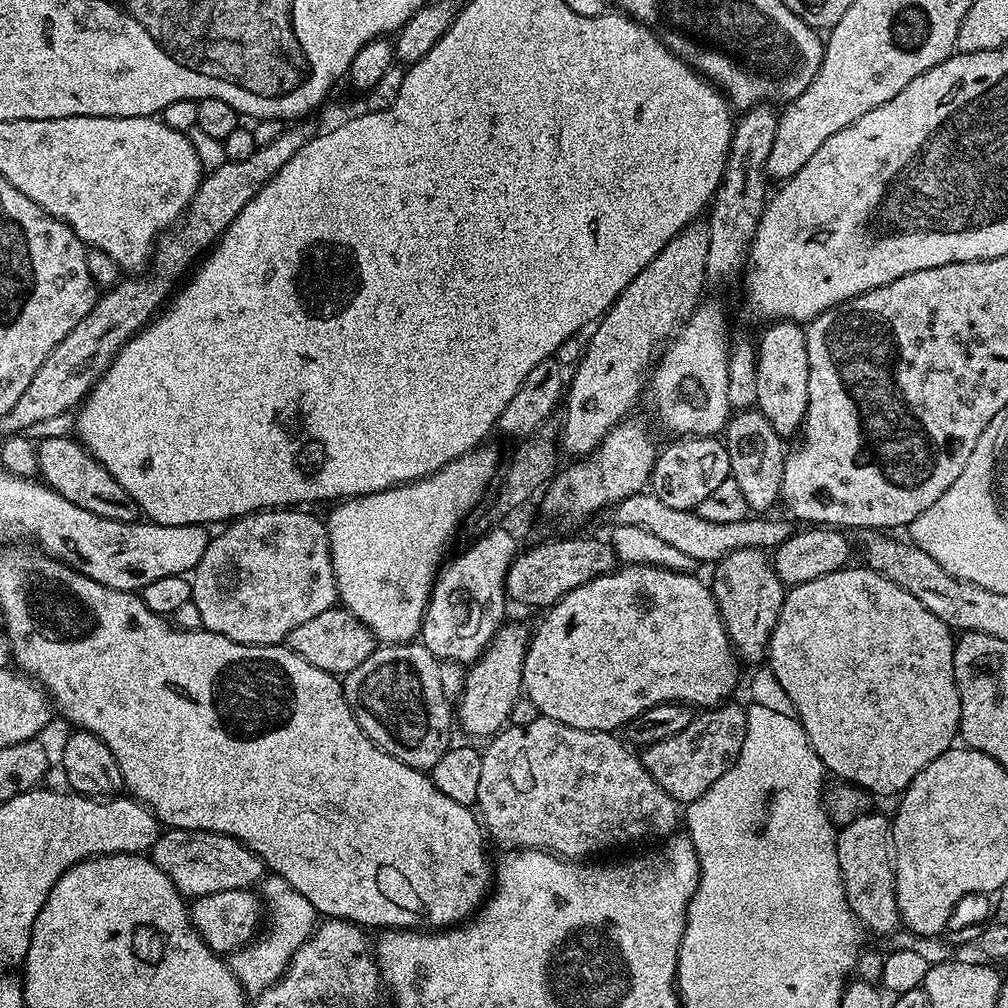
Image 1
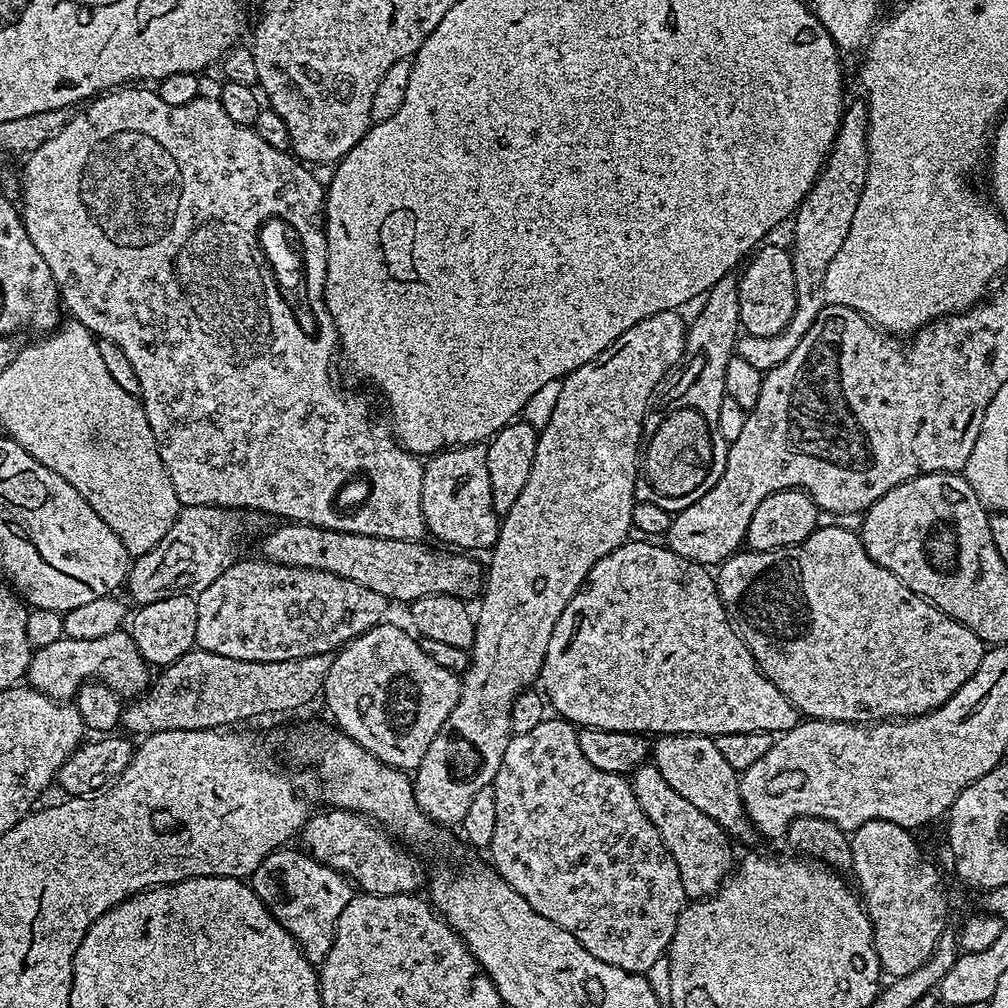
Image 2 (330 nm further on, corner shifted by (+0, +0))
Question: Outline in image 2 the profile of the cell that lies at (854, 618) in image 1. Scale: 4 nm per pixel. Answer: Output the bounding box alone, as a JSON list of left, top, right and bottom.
[715,527,986,724]

